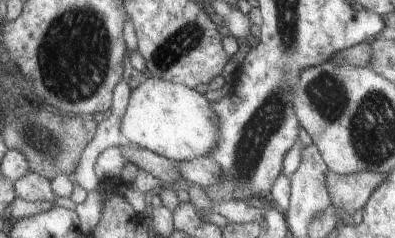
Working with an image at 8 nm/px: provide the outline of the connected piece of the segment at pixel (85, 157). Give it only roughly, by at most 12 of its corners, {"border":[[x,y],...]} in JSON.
{"border":[[112,117],[100,121],[94,139],[84,145],[72,185],[86,193],[98,189],[94,165],[110,147],[128,145]]}

